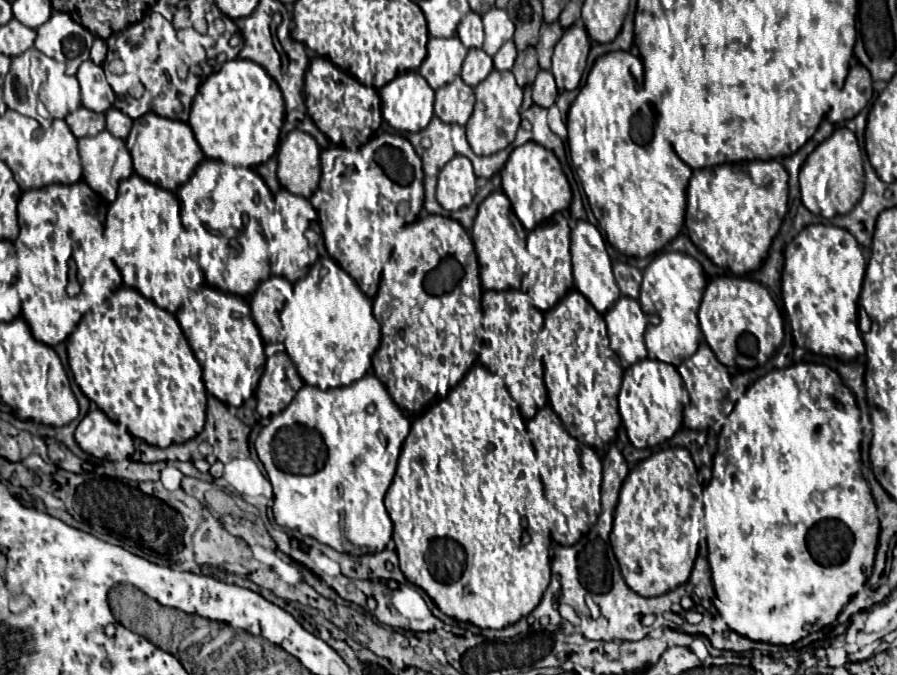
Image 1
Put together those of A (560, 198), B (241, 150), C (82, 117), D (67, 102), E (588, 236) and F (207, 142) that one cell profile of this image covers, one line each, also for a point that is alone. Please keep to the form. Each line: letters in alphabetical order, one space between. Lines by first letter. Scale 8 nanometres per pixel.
A
B F
C
D
E

